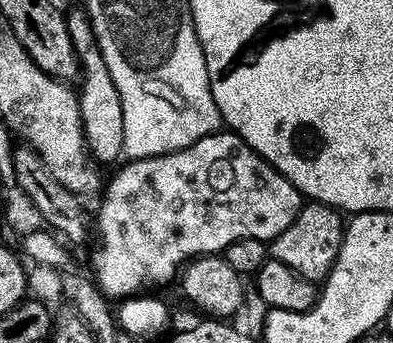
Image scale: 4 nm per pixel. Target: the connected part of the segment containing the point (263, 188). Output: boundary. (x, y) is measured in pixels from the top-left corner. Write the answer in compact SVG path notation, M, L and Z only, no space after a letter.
M217 132L208 134L202 140L190 144L186 148L176 150L172 154L159 154L153 158L137 158L125 161L125 166L113 176L105 181L102 186L102 193L99 195L100 207L94 210L94 234L97 234L96 247L92 250L92 270L94 281L99 286L105 298L109 300L123 300L143 295L151 286L164 286L167 282L177 281L178 275L193 258L206 258L219 255L234 240L246 240L253 238L259 242L267 243L269 240L277 238L298 216L302 205L302 195L286 176L282 176L270 165L270 163L255 154L252 149L240 139L237 134L231 132Z

